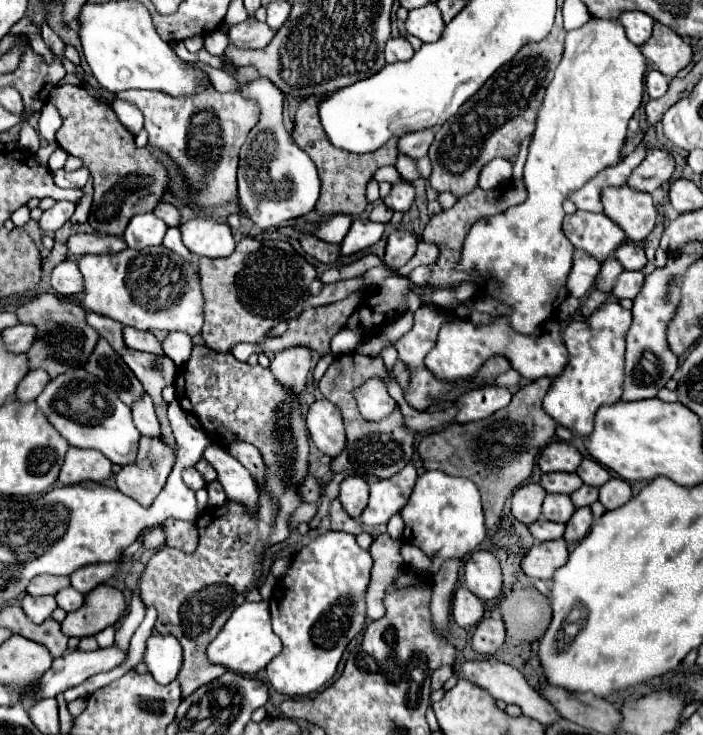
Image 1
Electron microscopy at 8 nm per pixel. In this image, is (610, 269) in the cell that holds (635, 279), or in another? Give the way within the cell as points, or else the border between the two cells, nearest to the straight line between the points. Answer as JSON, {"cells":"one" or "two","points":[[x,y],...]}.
{"cells":"two","points":[[609,294],[612,292],[613,286],[615,285],[615,282],[618,280],[618,277],[624,271]]}

